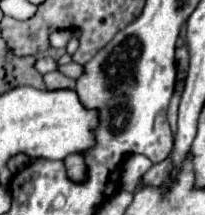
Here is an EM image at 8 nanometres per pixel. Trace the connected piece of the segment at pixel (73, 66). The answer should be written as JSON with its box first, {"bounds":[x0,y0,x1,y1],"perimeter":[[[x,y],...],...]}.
{"bounds":[58,62,84,80],"perimeter":[[[70,62],[70,64],[66,64],[66,66],[58,66],[58,70],[60,70],[62,74],[66,74],[68,78],[74,78],[74,80],[84,74],[84,66],[82,66],[82,64],[76,64],[76,62]]]}

